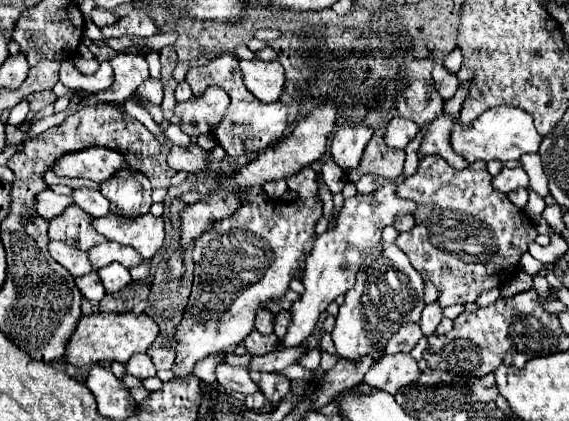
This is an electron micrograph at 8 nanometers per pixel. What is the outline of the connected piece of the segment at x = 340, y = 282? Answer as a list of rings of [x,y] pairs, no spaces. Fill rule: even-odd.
[[[388,182],[382,188],[374,190],[368,196],[356,194],[352,198],[344,200],[344,206],[340,214],[334,220],[334,228],[328,228],[324,234],[320,234],[312,246],[312,252],[306,260],[306,270],[302,276],[304,294],[298,302],[292,304],[292,324],[288,326],[286,336],[280,342],[280,348],[298,346],[302,344],[310,332],[314,330],[318,316],[326,310],[326,306],[340,294],[346,294],[356,280],[356,272],[360,270],[364,258],[368,254],[378,254],[382,250],[382,230],[386,226],[392,226],[396,216],[412,214],[416,212],[416,204],[412,200],[404,200],[396,196],[396,184]]]

